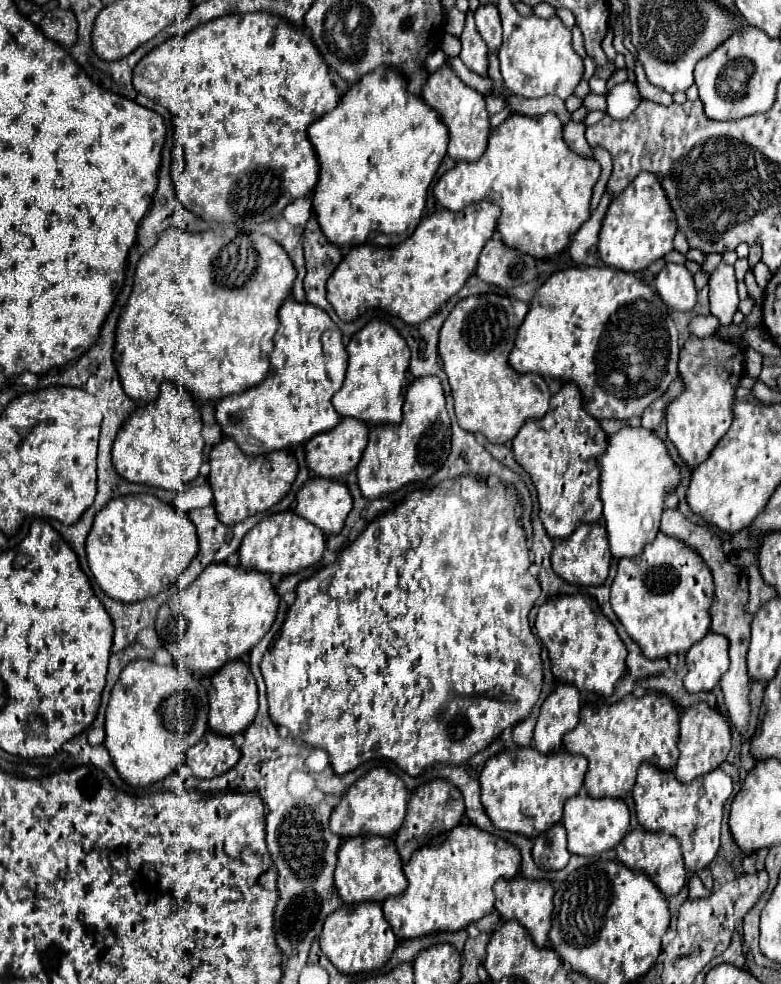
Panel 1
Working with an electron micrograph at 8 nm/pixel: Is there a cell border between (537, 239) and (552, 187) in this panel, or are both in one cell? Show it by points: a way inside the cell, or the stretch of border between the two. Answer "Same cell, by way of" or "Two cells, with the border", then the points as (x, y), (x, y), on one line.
Same cell, by way of (544, 213)

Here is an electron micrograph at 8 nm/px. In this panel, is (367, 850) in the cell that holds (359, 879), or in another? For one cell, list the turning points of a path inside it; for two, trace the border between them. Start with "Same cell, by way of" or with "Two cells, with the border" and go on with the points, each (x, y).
Same cell, by way of (364, 876)

